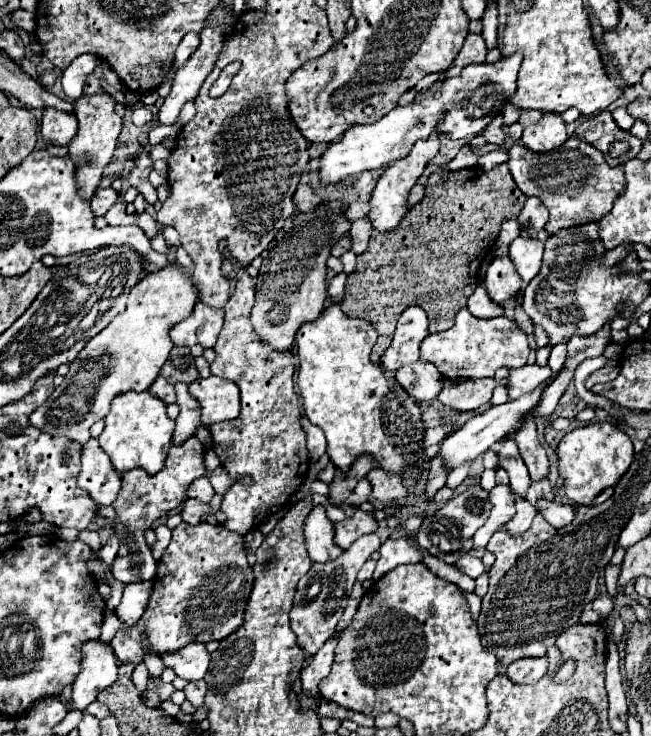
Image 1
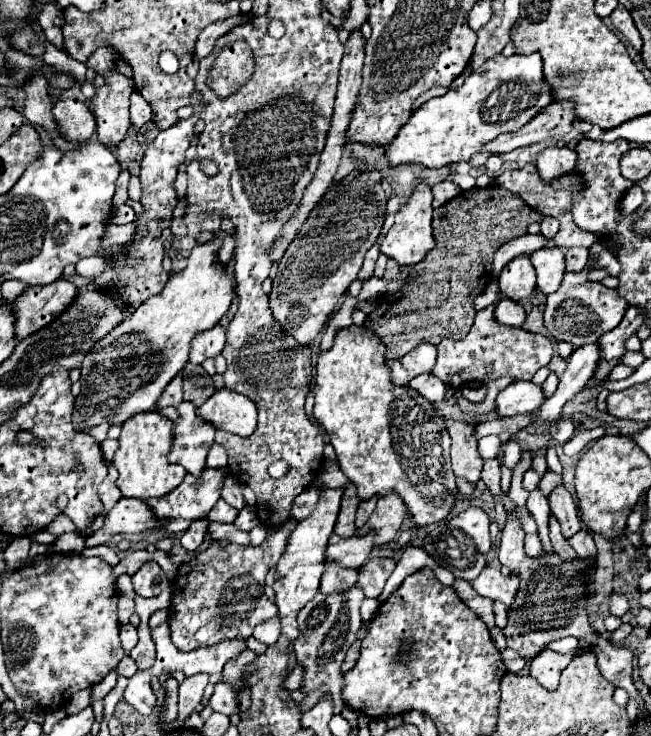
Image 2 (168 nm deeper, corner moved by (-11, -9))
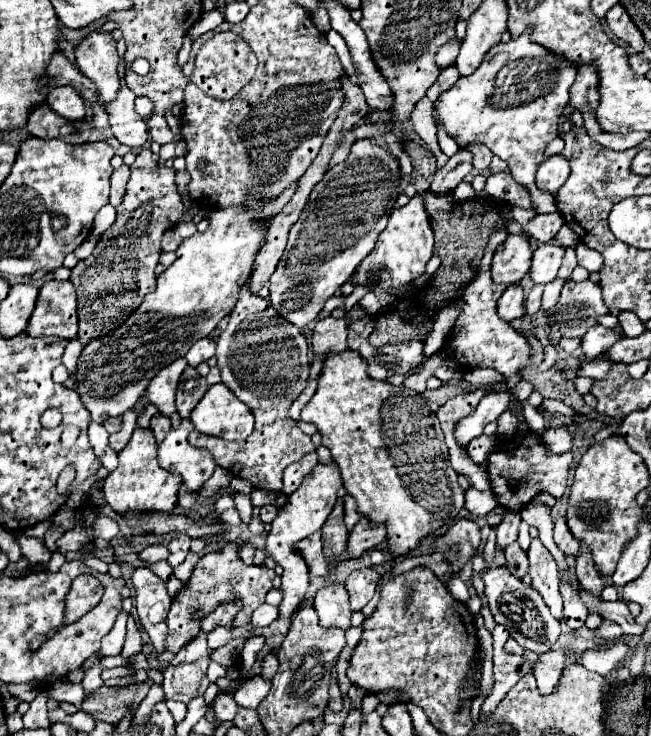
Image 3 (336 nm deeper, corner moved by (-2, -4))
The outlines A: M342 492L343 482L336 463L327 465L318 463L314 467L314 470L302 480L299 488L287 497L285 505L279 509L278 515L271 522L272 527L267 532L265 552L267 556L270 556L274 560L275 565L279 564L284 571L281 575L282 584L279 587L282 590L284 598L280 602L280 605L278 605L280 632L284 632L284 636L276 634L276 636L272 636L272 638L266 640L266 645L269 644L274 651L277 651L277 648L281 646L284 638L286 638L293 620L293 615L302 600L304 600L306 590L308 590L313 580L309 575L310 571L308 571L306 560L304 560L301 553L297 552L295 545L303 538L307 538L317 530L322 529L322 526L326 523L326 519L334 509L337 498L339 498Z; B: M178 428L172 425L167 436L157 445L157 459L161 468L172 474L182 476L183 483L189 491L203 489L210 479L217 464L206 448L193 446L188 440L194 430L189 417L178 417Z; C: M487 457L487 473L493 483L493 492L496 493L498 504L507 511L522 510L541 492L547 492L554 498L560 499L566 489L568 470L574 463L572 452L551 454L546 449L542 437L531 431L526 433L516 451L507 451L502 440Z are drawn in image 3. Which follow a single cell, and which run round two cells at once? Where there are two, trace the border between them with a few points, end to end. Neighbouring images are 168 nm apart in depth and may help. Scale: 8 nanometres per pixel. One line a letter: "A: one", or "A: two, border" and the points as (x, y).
A: one
B: one
C: one

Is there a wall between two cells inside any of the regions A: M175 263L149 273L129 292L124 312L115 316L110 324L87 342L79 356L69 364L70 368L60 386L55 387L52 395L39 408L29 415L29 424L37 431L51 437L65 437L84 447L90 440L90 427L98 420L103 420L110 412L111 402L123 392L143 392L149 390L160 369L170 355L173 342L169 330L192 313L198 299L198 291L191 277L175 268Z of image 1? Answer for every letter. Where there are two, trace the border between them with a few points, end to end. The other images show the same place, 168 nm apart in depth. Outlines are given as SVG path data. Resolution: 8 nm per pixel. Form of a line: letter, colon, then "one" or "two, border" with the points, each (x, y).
A: one

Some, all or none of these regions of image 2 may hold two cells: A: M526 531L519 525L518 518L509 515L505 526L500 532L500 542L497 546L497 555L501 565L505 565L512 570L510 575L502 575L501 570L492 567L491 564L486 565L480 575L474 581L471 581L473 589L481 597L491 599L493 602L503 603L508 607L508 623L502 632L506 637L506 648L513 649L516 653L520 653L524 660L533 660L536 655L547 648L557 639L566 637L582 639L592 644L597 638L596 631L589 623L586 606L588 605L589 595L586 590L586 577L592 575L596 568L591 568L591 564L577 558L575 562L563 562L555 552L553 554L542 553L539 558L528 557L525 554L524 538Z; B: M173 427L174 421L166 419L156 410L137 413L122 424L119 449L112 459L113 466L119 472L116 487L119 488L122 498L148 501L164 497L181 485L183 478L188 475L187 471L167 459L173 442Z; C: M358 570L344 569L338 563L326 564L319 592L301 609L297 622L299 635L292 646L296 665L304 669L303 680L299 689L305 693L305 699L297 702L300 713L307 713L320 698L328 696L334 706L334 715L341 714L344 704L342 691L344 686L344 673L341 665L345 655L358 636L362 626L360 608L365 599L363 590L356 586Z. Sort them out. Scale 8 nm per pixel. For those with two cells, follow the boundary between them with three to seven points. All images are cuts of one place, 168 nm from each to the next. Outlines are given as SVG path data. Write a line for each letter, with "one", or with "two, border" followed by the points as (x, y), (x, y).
A: two, border (512, 574), (517, 577), (519, 583), (514, 600), (509, 608)
B: one
C: two, border (355, 586), (353, 585), (340, 593), (335, 592), (328, 595), (319, 592)

